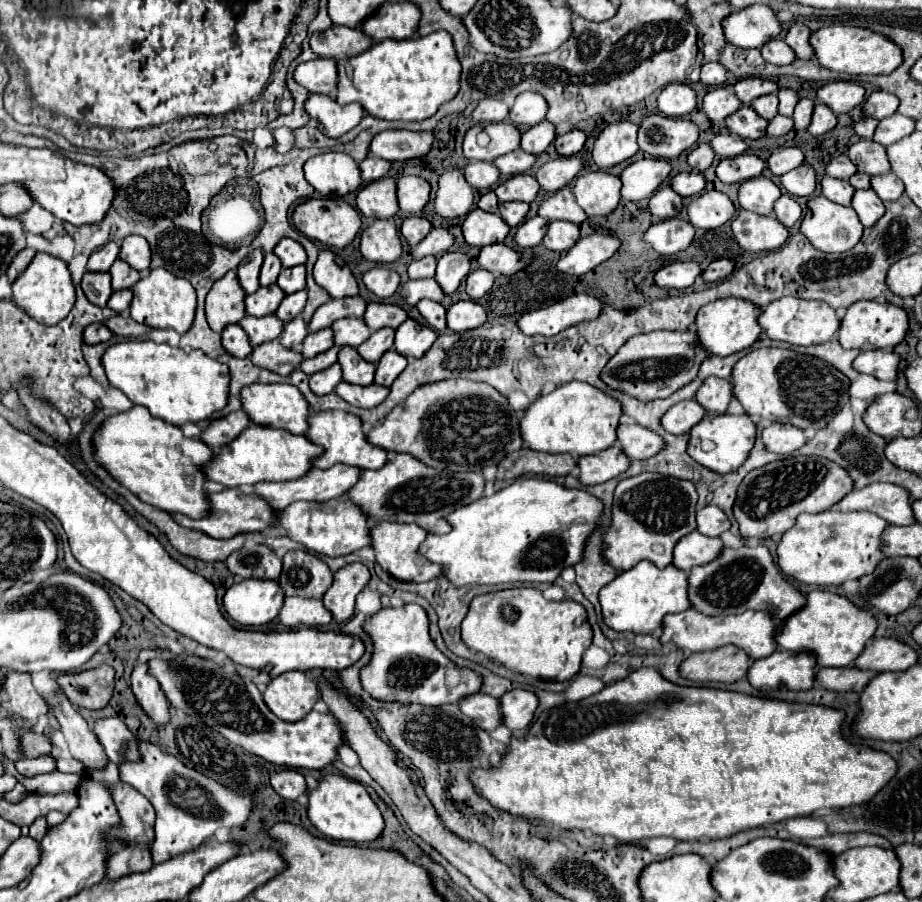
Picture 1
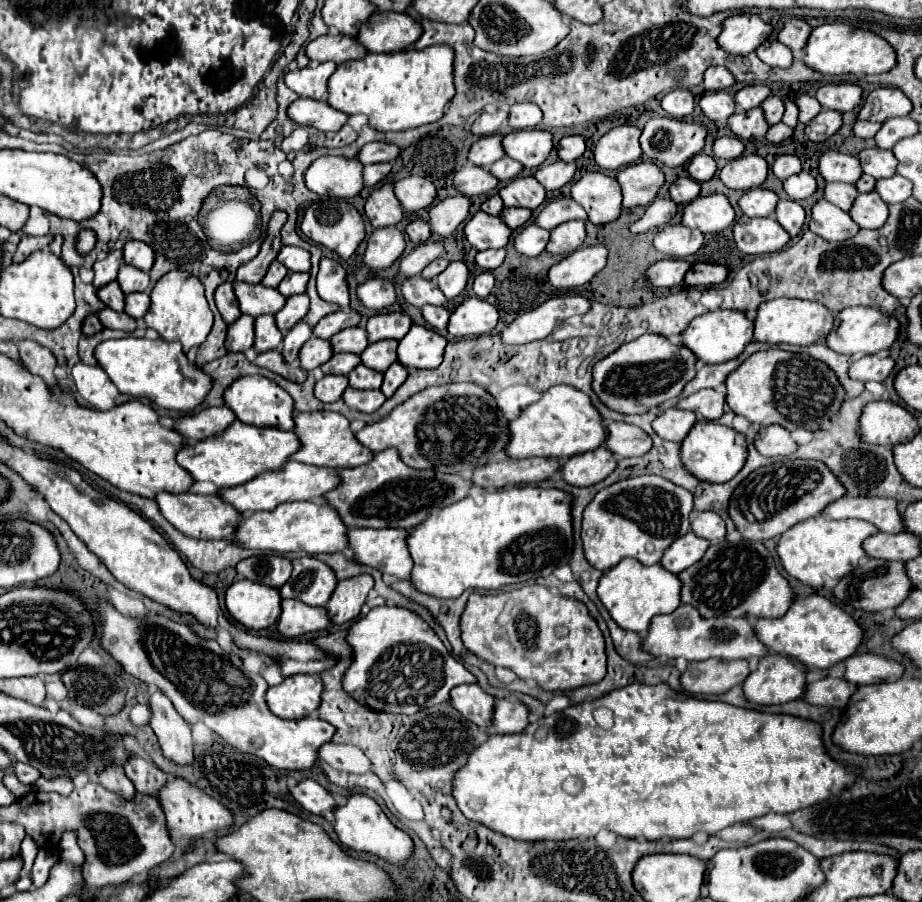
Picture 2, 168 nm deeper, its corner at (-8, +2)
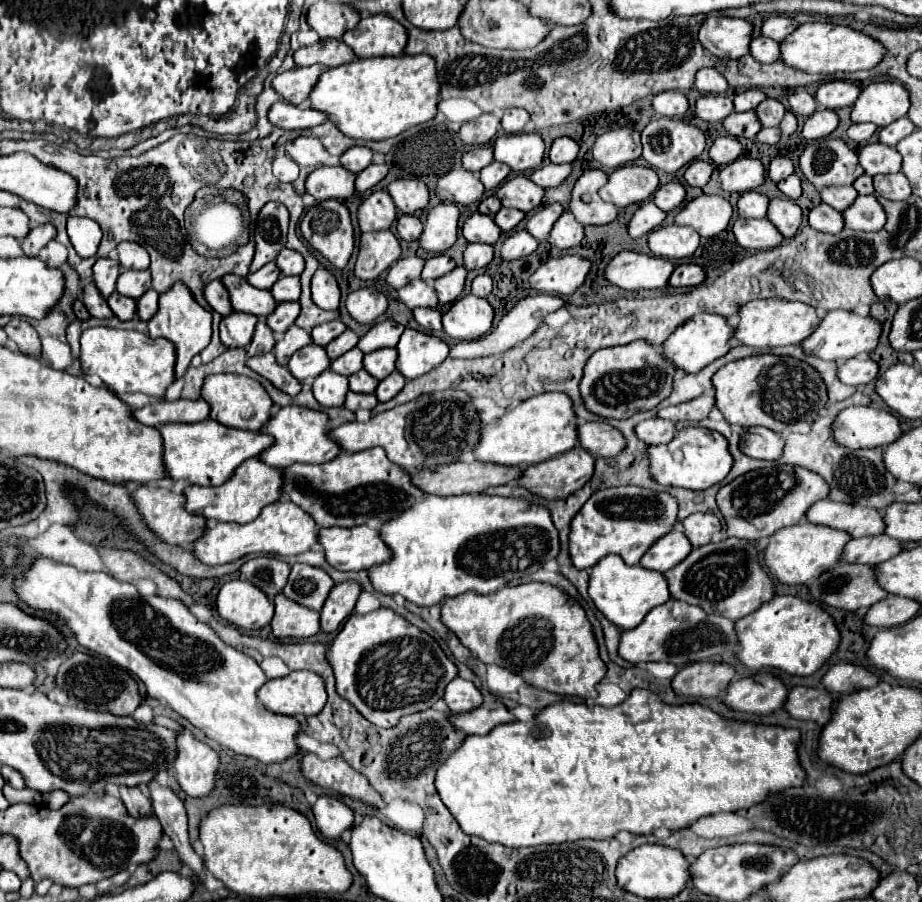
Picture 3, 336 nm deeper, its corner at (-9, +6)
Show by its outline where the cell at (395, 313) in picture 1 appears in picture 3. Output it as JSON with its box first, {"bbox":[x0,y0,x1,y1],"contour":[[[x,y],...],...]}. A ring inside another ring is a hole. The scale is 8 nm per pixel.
{"bbox":[357,320,405,352],"contour":[[[383,320],[383,322],[377,322],[373,324],[373,328],[359,340],[357,348],[361,352],[373,352],[373,350],[379,350],[379,348],[393,348],[397,342],[399,342],[399,336],[403,334],[405,326],[403,324],[397,324],[393,320]]]}

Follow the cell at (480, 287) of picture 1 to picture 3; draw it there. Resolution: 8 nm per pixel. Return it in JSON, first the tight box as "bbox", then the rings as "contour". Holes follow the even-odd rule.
{"bbox":[471,274,491,298],"contour":[[[481,274],[473,280],[473,286],[471,286],[471,292],[479,298],[487,298],[489,292],[491,292],[491,276],[489,274]]]}

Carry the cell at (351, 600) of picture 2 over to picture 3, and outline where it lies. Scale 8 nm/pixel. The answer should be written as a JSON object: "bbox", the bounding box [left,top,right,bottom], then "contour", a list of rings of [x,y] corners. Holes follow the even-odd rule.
{"bbox":[321,582,361,632],"contour":[[[359,582],[335,584],[321,610],[321,630],[323,632],[337,630],[339,624],[343,624],[353,614],[359,594],[361,594]]]}

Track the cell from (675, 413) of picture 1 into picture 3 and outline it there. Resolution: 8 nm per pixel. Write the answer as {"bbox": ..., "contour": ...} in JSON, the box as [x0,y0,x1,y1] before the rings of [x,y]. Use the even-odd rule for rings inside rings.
{"bbox":[635,416,677,444],"contour":[[[655,416],[651,420],[641,422],[635,428],[635,432],[647,444],[667,444],[669,440],[673,440],[675,428],[677,428],[677,424],[673,420],[661,420]]]}

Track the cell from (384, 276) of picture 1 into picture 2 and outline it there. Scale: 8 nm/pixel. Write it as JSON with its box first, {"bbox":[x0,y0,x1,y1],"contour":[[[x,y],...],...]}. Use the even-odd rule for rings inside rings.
{"bbox":[356,278,396,312],"contour":[[[370,278],[362,286],[358,286],[356,296],[362,302],[362,306],[374,312],[388,308],[396,302],[394,284],[390,280],[380,280],[380,278]]]}

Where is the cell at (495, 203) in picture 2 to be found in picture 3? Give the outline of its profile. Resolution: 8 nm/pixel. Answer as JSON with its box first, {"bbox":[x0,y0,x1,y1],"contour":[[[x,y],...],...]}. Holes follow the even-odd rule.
{"bbox":[479,196,501,216],"contour":[[[487,196],[487,198],[481,200],[481,204],[479,204],[479,212],[491,214],[491,216],[495,216],[495,214],[499,212],[499,208],[501,208],[501,202],[499,202],[497,196]]]}

